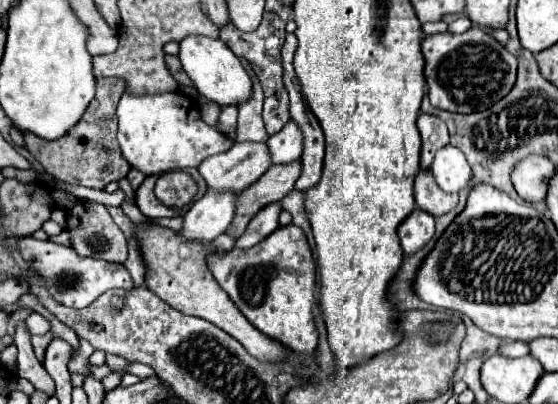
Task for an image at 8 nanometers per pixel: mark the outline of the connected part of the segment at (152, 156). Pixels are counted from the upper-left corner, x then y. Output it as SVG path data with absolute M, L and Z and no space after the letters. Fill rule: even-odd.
M177 91L143 97L125 93L119 101L116 115L119 117L117 139L123 159L147 177L163 175L173 169L199 167L205 157L223 153L231 147L231 141L225 139L225 135L217 133L207 123L203 123L197 101L183 97Z

